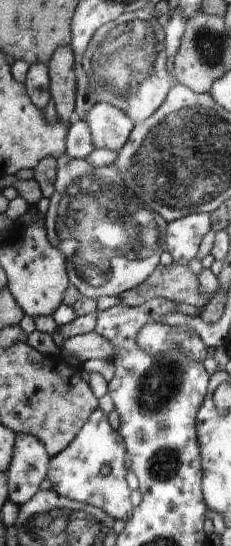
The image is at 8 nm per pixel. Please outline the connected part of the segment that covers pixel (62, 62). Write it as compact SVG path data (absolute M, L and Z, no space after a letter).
M59 46L57 52L54 53L54 56L50 59L50 62L47 64L48 66L48 73L49 73L49 80L50 80L50 93L52 102L56 106L56 111L58 114L58 120L60 122L67 122L67 124L71 123L69 122L69 118L71 118L71 114L73 114L73 108L77 108L75 106L75 72L73 72L73 53L71 52L71 46Z

